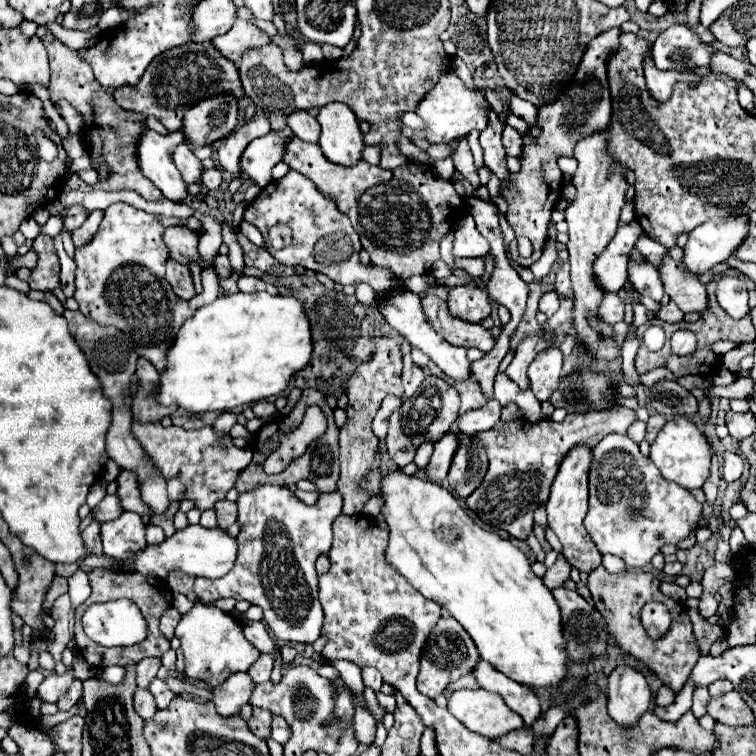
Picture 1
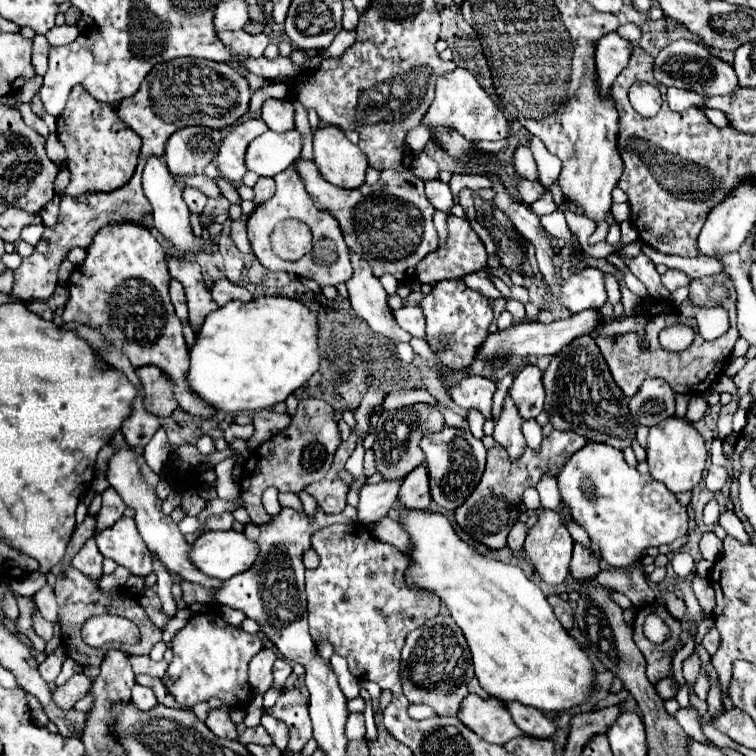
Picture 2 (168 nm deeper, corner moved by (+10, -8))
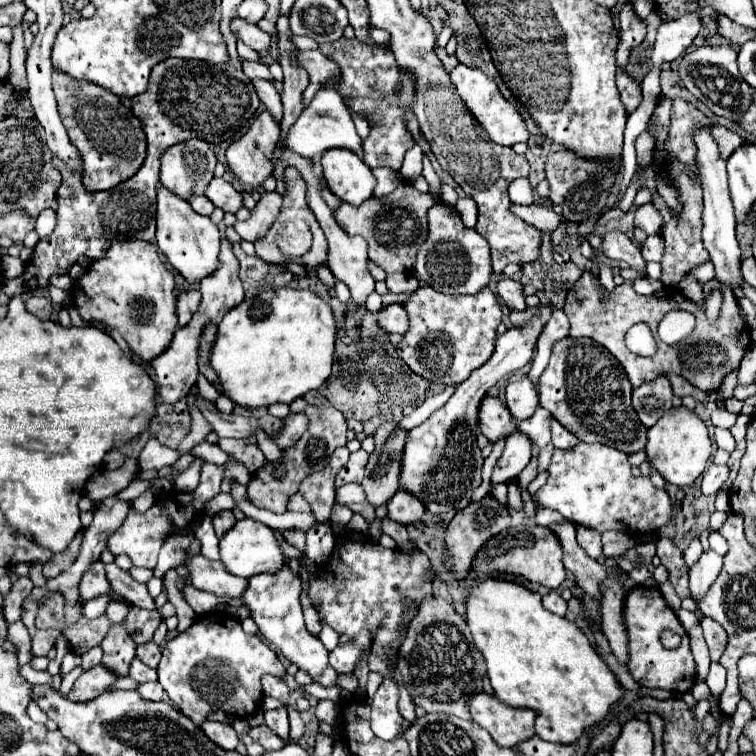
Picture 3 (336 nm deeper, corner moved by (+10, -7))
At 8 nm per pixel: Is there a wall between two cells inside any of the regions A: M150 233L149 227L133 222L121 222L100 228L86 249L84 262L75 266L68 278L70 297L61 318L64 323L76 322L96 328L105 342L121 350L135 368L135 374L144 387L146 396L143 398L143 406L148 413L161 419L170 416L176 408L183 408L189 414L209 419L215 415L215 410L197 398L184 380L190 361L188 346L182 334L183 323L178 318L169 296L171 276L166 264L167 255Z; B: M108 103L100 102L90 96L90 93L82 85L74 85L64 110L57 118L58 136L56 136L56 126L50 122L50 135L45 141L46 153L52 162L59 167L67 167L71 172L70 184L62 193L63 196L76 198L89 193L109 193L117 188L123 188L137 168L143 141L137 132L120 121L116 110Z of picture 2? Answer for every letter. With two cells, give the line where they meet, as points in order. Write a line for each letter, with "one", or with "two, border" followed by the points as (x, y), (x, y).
A: two, border (135, 369), (144, 365), (155, 365), (169, 380), (173, 397), (179, 407)
B: two, border (58, 136), (66, 154), (67, 166)

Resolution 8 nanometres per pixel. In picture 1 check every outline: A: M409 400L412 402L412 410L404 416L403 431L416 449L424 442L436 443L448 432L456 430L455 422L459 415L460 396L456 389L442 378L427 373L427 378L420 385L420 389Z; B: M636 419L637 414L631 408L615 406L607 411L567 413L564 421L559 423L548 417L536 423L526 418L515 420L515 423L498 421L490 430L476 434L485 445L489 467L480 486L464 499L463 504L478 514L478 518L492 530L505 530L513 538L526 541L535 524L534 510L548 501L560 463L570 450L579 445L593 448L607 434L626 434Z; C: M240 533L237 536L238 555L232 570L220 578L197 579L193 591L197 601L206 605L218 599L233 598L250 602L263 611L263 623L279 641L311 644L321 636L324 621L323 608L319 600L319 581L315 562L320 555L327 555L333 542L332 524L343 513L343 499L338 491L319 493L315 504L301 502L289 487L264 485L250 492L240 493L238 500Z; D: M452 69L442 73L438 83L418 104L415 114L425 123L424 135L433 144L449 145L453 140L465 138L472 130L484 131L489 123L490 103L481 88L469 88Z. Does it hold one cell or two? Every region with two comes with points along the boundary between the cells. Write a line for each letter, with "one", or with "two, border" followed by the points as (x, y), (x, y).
A: one
B: one
C: one
D: one

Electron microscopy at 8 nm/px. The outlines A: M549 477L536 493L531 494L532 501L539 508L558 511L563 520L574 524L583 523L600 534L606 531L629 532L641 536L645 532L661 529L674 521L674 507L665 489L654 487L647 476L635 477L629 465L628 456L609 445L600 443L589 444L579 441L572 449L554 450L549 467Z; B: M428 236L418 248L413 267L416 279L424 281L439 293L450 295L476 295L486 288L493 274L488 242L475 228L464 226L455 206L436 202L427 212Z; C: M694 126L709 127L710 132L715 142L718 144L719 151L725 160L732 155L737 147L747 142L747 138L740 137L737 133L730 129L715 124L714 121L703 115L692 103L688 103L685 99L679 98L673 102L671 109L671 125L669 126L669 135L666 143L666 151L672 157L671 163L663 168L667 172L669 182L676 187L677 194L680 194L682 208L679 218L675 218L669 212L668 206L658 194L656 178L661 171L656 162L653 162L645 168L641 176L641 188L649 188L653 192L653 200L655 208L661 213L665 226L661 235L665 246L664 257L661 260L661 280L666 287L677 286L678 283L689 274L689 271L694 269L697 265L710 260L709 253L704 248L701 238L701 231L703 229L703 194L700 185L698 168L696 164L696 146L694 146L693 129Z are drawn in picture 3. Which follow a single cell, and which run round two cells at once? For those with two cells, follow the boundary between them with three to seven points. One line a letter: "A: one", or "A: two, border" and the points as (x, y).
A: one
B: one
C: one

